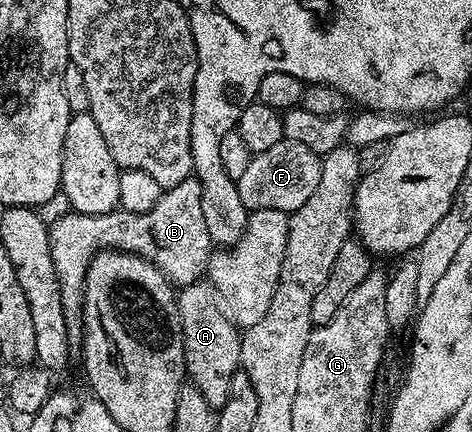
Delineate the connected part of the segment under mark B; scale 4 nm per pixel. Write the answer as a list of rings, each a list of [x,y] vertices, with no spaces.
[[[195,177],[179,181],[179,185],[162,190],[155,209],[147,213],[131,213],[116,210],[106,215],[80,215],[70,209],[55,222],[48,224],[51,261],[59,283],[59,297],[65,325],[69,330],[70,344],[81,342],[83,320],[81,307],[85,304],[85,274],[89,262],[98,251],[130,251],[142,255],[164,273],[170,283],[178,288],[204,280],[209,261],[215,254],[215,244],[207,233],[207,221],[203,221],[203,197],[201,182]]]

